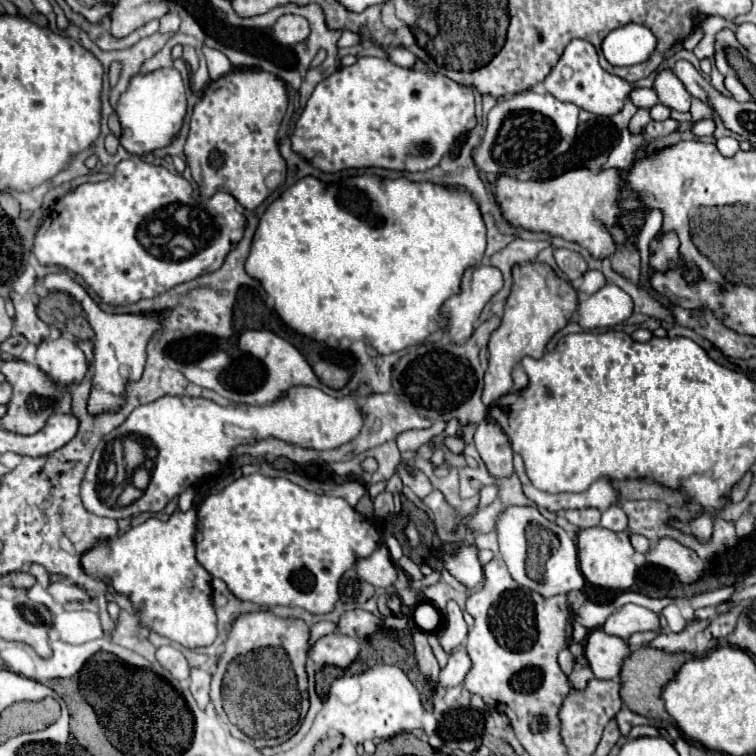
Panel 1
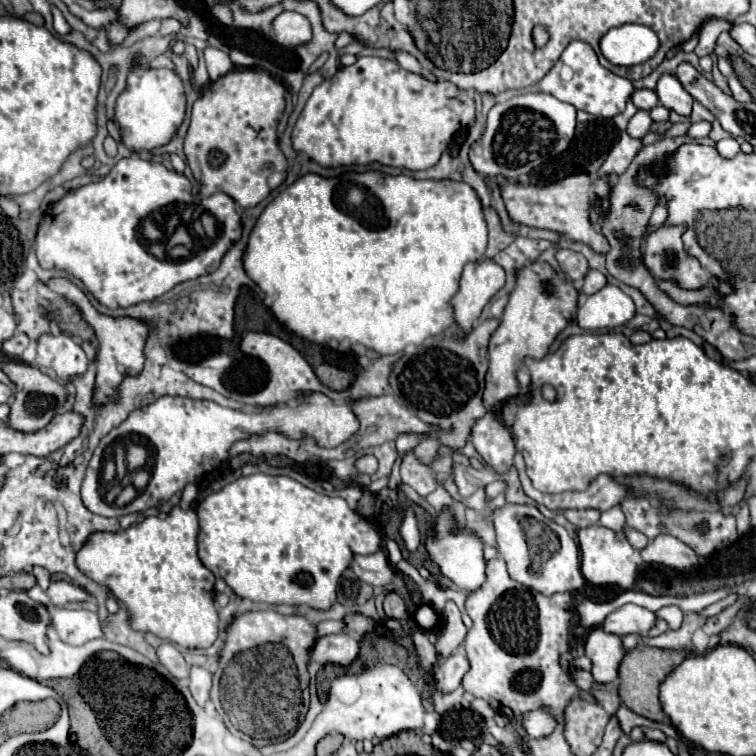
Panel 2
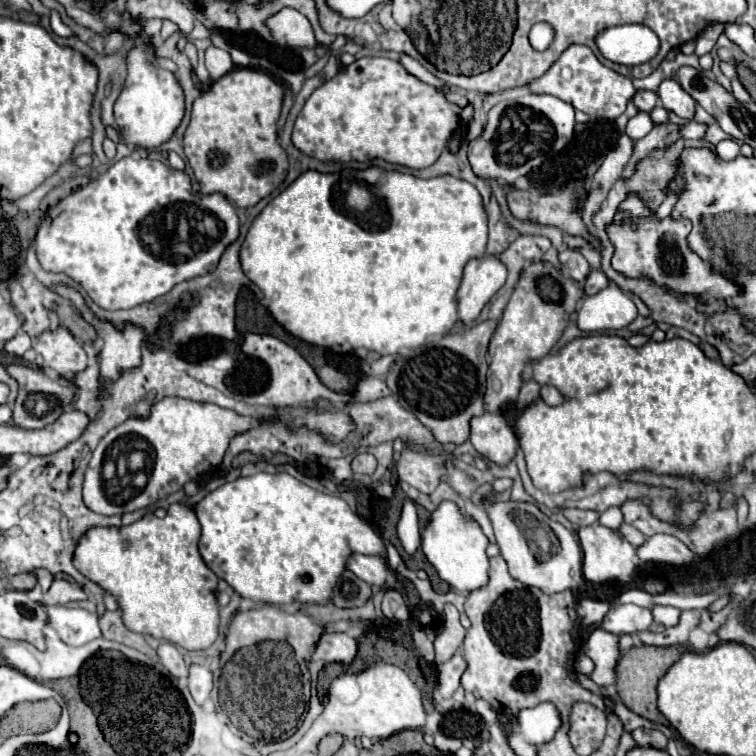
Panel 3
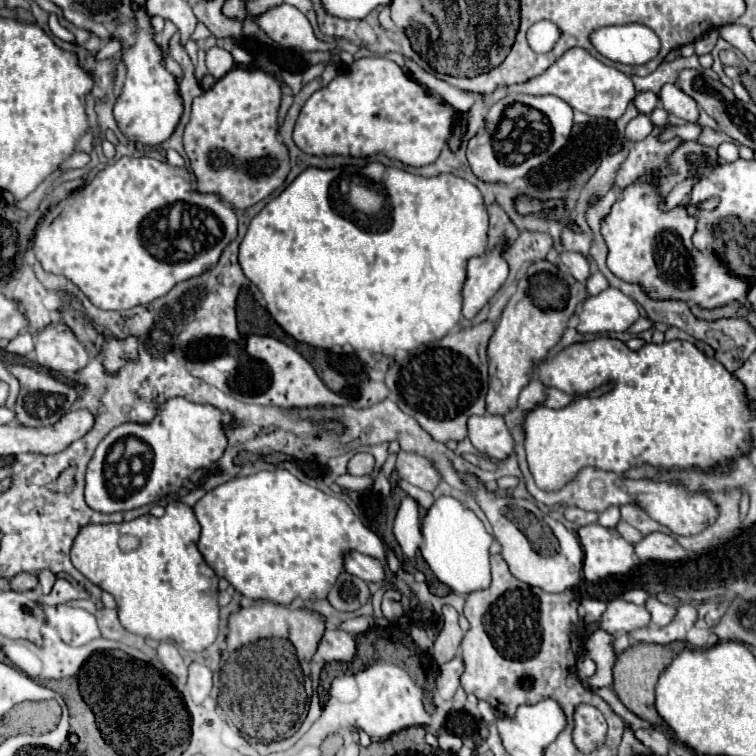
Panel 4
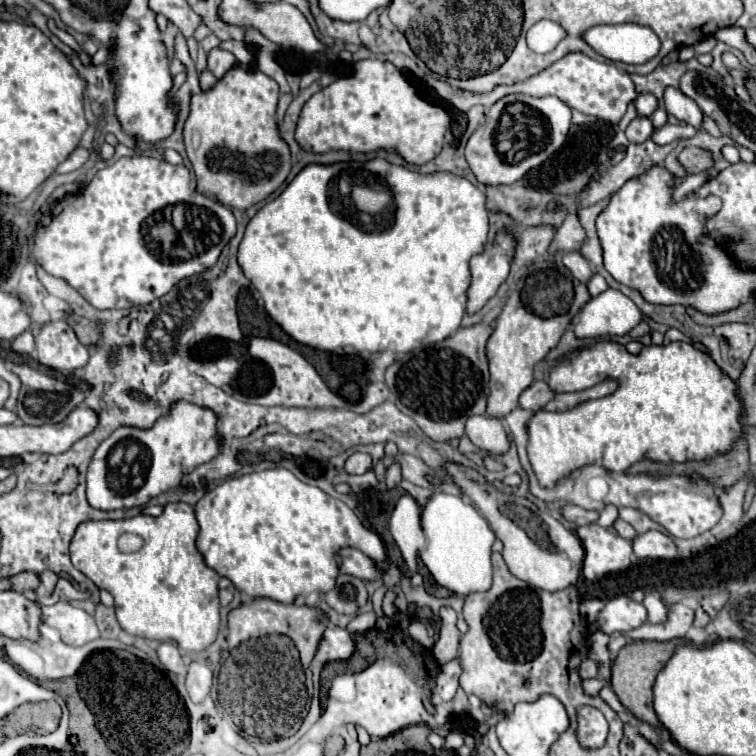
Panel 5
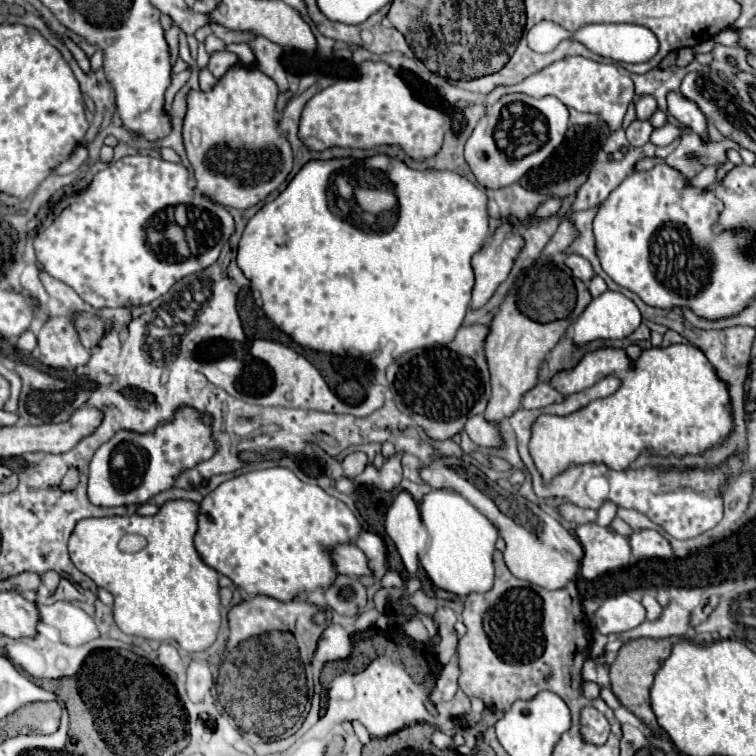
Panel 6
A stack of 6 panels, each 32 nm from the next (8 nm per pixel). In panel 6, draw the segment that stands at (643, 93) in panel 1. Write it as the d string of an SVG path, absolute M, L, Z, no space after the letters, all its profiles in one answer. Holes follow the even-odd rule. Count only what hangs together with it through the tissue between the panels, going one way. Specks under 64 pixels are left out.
M640 96L636 100L636 118L648 120L656 112L656 100L652 96Z

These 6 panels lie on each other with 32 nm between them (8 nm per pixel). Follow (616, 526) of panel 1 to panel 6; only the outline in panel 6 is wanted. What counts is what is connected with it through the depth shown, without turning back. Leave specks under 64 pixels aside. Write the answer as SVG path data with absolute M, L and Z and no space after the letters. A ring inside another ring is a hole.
M606 500L602 506L600 506L600 510L598 510L598 524L600 526L610 526L610 522L612 522L612 518L616 516L616 504L612 504L610 500Z

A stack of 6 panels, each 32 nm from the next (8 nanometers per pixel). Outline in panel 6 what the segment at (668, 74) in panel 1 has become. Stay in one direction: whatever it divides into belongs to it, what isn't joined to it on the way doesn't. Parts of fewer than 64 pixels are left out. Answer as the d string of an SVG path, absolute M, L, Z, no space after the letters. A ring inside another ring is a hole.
M670 92L668 94L668 114L672 114L682 126L690 128L694 134L698 134L702 138L702 142L708 142L708 120L706 116L700 112L700 108L696 108L696 104L692 104L690 100L686 100L684 96Z

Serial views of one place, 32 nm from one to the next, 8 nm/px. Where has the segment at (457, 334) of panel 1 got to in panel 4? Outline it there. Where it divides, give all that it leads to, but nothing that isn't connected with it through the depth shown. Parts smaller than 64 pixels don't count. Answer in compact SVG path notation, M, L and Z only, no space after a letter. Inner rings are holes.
M502 240L498 248L486 250L482 256L474 256L468 262L468 280L462 292L464 294L462 314L464 316L474 318L508 278L508 262L502 256L506 246L508 242Z

